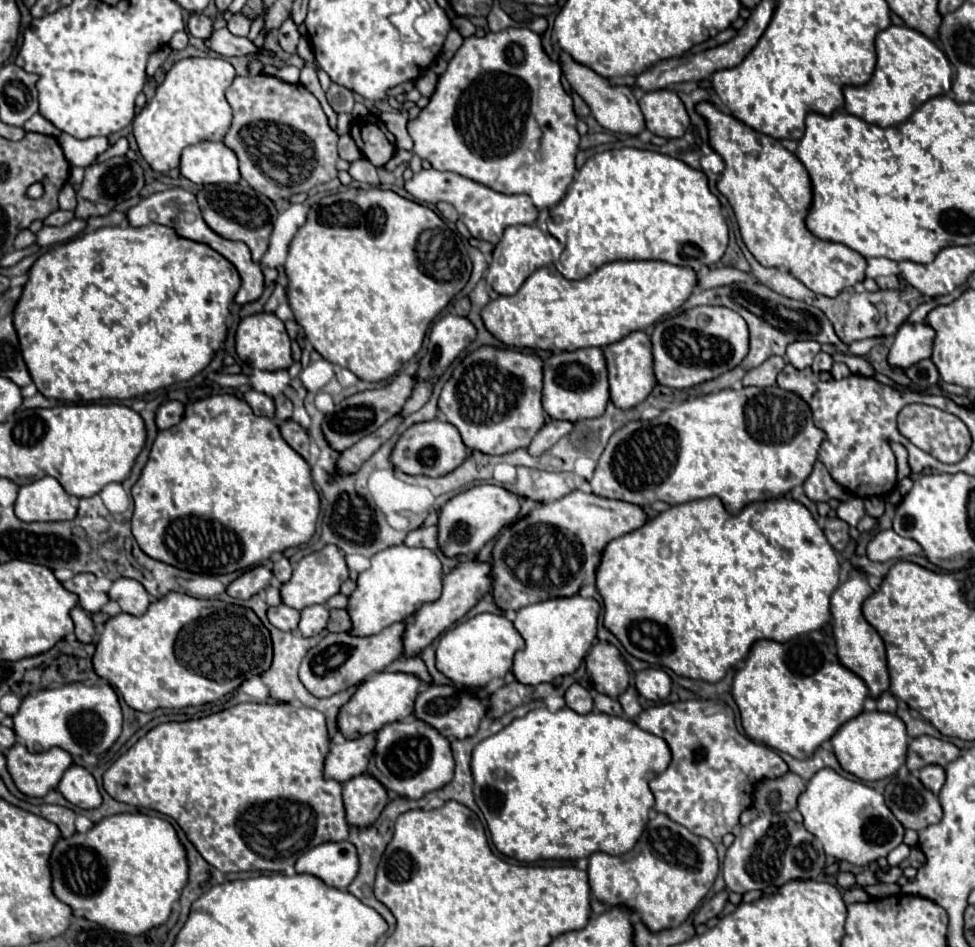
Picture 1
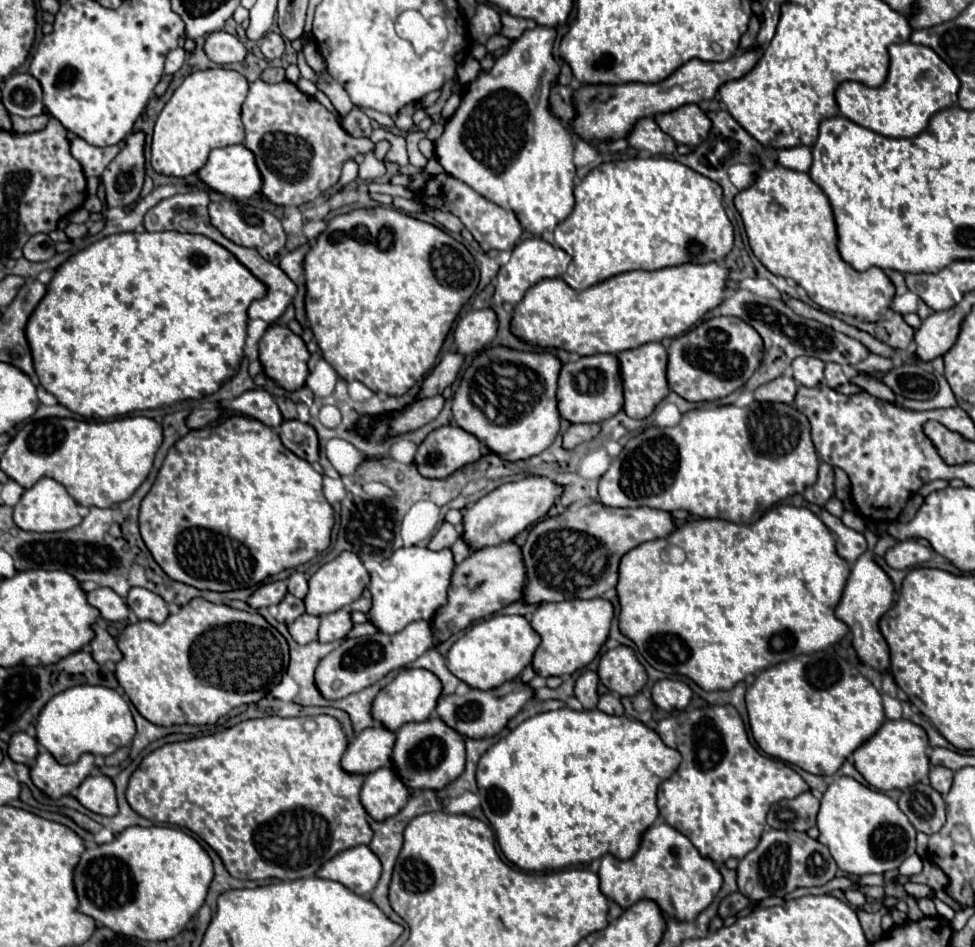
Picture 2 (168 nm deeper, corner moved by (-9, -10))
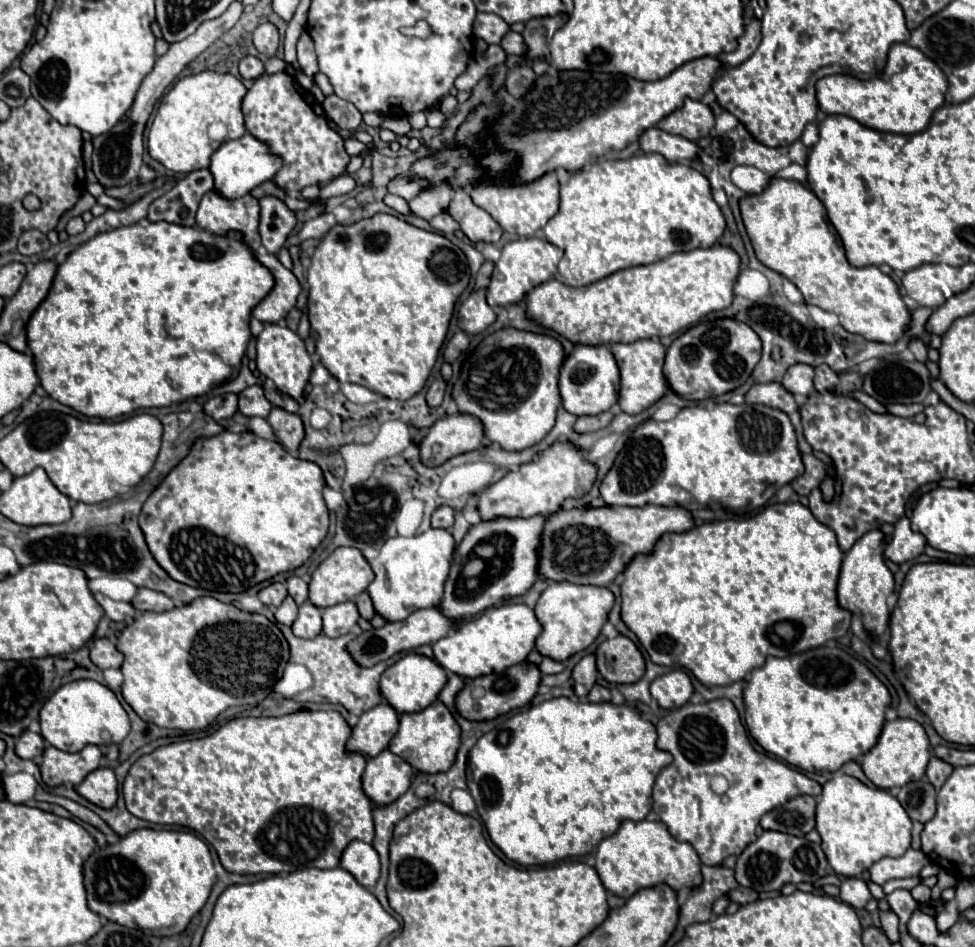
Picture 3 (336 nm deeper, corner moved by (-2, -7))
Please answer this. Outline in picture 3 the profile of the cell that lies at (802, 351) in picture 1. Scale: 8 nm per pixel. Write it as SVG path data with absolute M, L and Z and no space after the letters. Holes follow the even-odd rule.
M795 364L783 376L783 388L791 394L809 396L813 394L813 368L807 364Z

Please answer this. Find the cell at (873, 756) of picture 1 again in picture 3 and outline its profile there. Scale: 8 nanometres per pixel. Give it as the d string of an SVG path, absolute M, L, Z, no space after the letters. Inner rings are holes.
M897 718L893 722L885 722L877 744L861 758L861 768L877 788L889 790L893 786L905 786L907 782L921 780L925 776L929 756L929 738L925 728L915 720Z

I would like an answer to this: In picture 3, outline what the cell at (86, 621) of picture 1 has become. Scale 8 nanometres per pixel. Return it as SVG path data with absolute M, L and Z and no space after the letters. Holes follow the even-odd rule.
M97 638L91 644L91 662L99 666L101 670L107 668L121 668L123 664L123 654L107 640L107 638Z

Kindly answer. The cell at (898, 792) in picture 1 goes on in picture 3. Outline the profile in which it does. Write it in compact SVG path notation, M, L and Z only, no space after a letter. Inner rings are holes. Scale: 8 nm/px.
M927 778L895 788L893 794L901 802L901 806L907 810L911 820L927 822L935 816L935 794L937 792L931 786L931 782L927 782Z

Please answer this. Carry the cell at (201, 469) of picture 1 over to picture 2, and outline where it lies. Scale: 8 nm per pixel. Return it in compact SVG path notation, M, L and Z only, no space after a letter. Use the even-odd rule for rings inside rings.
M232 415L218 425L188 431L188 435L178 439L170 447L152 489L142 499L142 505L140 505L140 535L144 539L148 551L156 559L156 563L164 569L164 573L174 581L192 585L196 589L210 589L210 591L232 591L232 589L254 587L284 569L292 569L292 567L298 567L298 565L310 561L312 557L316 557L330 545L332 525L334 525L334 511L322 495L322 475L318 471L314 471L314 467L308 461L304 461L304 459L296 457L292 451L288 451L272 427L260 423L258 419L246 417L246 415Z

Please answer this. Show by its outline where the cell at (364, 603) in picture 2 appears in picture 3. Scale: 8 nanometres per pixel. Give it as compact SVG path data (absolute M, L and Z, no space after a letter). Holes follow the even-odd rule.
M367 592L359 594L359 596L355 598L355 602L357 602L357 606L359 606L361 618L365 618L365 620L371 620L371 618L375 616L375 608L373 608L373 602L371 602L371 598L369 598L369 594L367 594Z

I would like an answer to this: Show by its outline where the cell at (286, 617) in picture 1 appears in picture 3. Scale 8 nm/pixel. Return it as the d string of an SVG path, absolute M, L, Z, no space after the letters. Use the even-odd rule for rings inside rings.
M311 602L301 604L299 606L299 616L293 624L293 634L299 636L299 638L313 638L313 636L319 636L321 630L323 630L321 610Z

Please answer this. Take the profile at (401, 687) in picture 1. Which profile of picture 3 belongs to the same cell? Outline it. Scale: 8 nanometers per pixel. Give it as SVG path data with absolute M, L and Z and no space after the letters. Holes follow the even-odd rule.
M405 654L393 666L389 666L381 676L381 694L397 712L419 712L427 708L441 692L447 682L447 670L441 668L433 658L423 654Z

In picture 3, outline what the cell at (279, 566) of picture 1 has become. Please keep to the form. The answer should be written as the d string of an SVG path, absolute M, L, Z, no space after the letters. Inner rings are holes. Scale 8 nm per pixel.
M291 576L291 578L287 580L287 590L289 590L289 596L291 596L299 606L309 600L307 584L305 584L301 578L297 578L297 576Z

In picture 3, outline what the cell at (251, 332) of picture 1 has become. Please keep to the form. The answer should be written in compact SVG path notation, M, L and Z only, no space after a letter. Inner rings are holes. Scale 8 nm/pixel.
M265 324L263 332L257 336L257 370L261 374L271 378L281 392L299 400L309 384L311 368L313 362L305 350L305 344L293 330L281 324Z

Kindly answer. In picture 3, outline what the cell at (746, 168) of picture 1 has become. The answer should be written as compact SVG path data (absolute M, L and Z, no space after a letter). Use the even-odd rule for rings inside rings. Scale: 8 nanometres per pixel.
M773 178L761 194L743 198L739 206L757 258L791 280L801 290L805 304L837 314L847 332L871 342L895 344L909 330L911 312L895 280L877 266L855 268L849 264L835 228L829 224L825 206L805 184Z

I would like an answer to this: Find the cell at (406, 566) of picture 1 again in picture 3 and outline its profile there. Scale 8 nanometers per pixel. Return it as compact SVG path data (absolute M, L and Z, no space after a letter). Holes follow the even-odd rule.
M429 528L423 534L415 534L411 538L395 536L381 548L381 554L371 560L371 568L375 572L375 580L369 584L367 592L373 600L377 614L385 620L405 620L417 608L439 606L443 598L443 584L449 574L449 566L453 560L455 540L443 528Z

